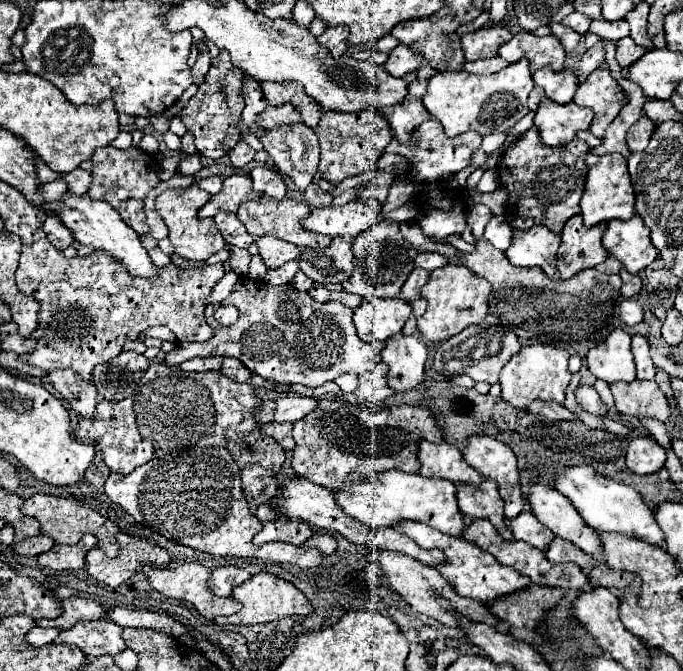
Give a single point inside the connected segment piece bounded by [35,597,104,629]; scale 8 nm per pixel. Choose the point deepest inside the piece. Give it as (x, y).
(76, 608)

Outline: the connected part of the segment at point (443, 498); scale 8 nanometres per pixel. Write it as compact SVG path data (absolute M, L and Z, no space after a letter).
M390 469L358 481L344 481L342 487L332 489L332 495L344 513L364 521L370 527L394 525L400 519L412 519L426 523L446 535L460 535L466 525L464 515L454 501L454 483L438 477L420 477L416 473Z

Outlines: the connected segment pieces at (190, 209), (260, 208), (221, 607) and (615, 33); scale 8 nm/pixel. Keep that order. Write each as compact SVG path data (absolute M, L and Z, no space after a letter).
M192 185L188 189L168 189L156 197L156 211L168 225L168 231L170 231L168 239L174 247L174 253L180 255L182 259L206 261L210 255L224 249L224 237L216 229L214 219L198 219L198 209L202 205L206 205L208 199L210 199L210 195L202 189L198 189L196 185Z
M260 197L260 199L254 199L254 201L246 201L240 205L238 209L238 219L244 223L244 227L248 229L250 235L272 235L276 239L284 239L284 241L290 241L294 245L300 245L300 247L328 247L330 245L330 237L322 235L322 233L312 233L312 231L306 231L302 229L301 219L310 215L311 208L306 203L300 203L300 201L294 201L294 199L270 199L270 197Z
M188 563L188 565L182 565L182 567L178 567L178 569L164 569L164 567L146 565L146 567L144 567L144 573L146 573L150 585L152 585L158 593L162 593L162 595L166 595L166 597L170 597L170 599L178 599L178 601L188 601L188 603L192 603L192 605L198 609L198 613L204 615L206 619L214 619L214 617L218 617L218 615L234 615L234 613L238 613L240 607L242 607L242 605L238 605L238 601L234 601L232 597L216 597L216 595L210 593L210 589L208 589L208 585L206 585L206 581L208 581L208 577L210 577L210 569L204 567L204 565L200 565L200 563Z
M598 19L590 25L590 31L596 33L598 37L604 37L604 39L610 39L610 41L618 41L622 37L628 35L628 23L624 19L620 21L604 21L604 19Z

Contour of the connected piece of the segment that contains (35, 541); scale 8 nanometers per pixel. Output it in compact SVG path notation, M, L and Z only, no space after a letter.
M38 535L38 537L32 537L30 539L30 555L40 555L40 553L46 553L50 551L54 545L54 541L46 535Z

